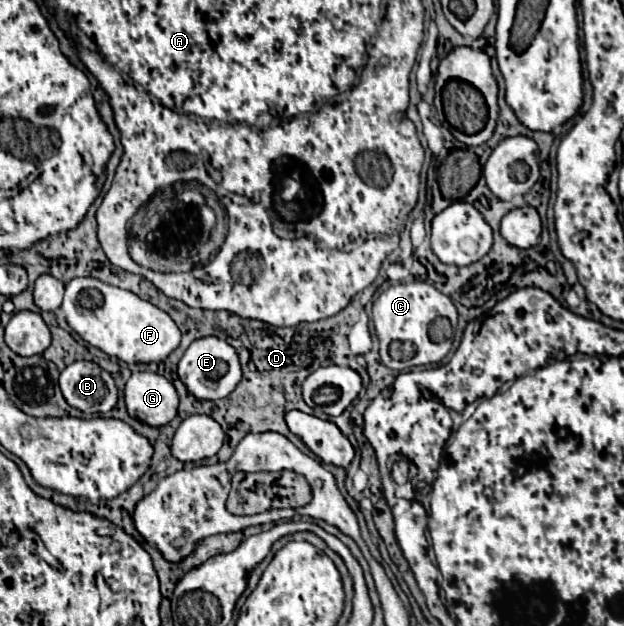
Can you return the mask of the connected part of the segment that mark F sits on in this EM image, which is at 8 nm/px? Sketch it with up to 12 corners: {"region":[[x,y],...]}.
{"region":[[93,276],[61,310],[85,342],[127,364],[181,342],[167,312]]}

